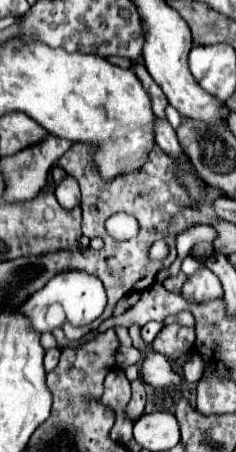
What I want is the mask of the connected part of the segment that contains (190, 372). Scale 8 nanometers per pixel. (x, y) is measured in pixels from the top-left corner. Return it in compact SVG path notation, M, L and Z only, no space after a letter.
M192 350L192 352L190 352L190 358L188 358L186 366L184 366L184 380L188 380L188 382L198 382L200 378L202 378L202 360L200 360L200 356Z

